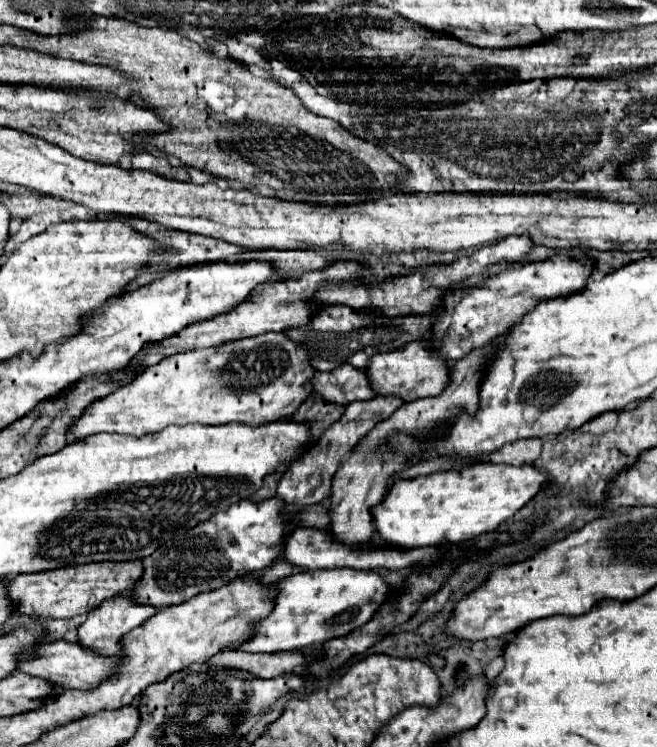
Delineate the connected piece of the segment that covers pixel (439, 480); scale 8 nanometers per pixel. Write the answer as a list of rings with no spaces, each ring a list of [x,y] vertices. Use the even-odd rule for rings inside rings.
[[[475,463],[467,465],[459,471],[437,471],[431,475],[421,475],[415,479],[401,479],[397,481],[383,503],[379,503],[373,509],[373,519],[379,535],[393,547],[401,549],[413,549],[413,547],[425,547],[425,545],[441,545],[445,541],[451,543],[463,543],[465,539],[475,539],[483,533],[495,531],[501,523],[511,519],[525,503],[529,503],[541,487],[549,483],[547,473],[539,471],[533,465],[495,465],[495,463]]]

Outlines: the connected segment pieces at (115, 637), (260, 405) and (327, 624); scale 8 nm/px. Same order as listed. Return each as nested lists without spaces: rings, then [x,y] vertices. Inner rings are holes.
[[[127,593],[109,597],[97,609],[93,609],[87,615],[85,623],[79,627],[79,643],[83,647],[95,649],[95,651],[99,651],[103,655],[119,655],[121,653],[121,639],[123,639],[123,635],[129,633],[131,629],[135,629],[137,625],[141,625],[143,621],[147,621],[149,617],[153,617],[155,611],[157,611],[157,607],[135,603],[133,597],[127,595]]]
[[[263,333],[219,347],[177,353],[139,373],[131,385],[89,405],[83,417],[71,427],[71,435],[87,437],[101,431],[159,433],[169,425],[187,423],[273,423],[291,417],[311,395],[313,373],[315,367],[311,365],[307,347],[297,345],[285,333]],[[305,359],[307,369],[301,371],[299,363]]]
[[[323,569],[301,571],[283,581],[277,581],[279,595],[267,619],[255,625],[251,641],[243,643],[243,651],[275,653],[275,651],[301,651],[313,643],[345,637],[365,625],[379,607],[391,597],[391,589],[377,571],[359,569]]]

